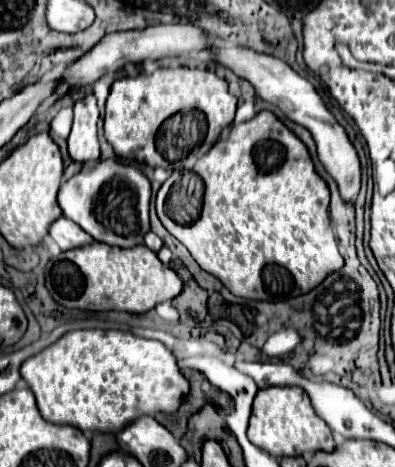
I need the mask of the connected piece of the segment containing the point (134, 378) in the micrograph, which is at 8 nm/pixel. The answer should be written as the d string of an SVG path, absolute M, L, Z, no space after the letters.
M116 329L68 331L56 343L42 349L38 355L28 357L20 367L20 375L36 395L38 409L46 421L72 425L78 427L80 431L90 429L90 431L118 433L130 421L142 415L154 415L156 411L174 413L188 395L188 381L180 373L174 355L160 341L144 339L130 331L116 331Z

